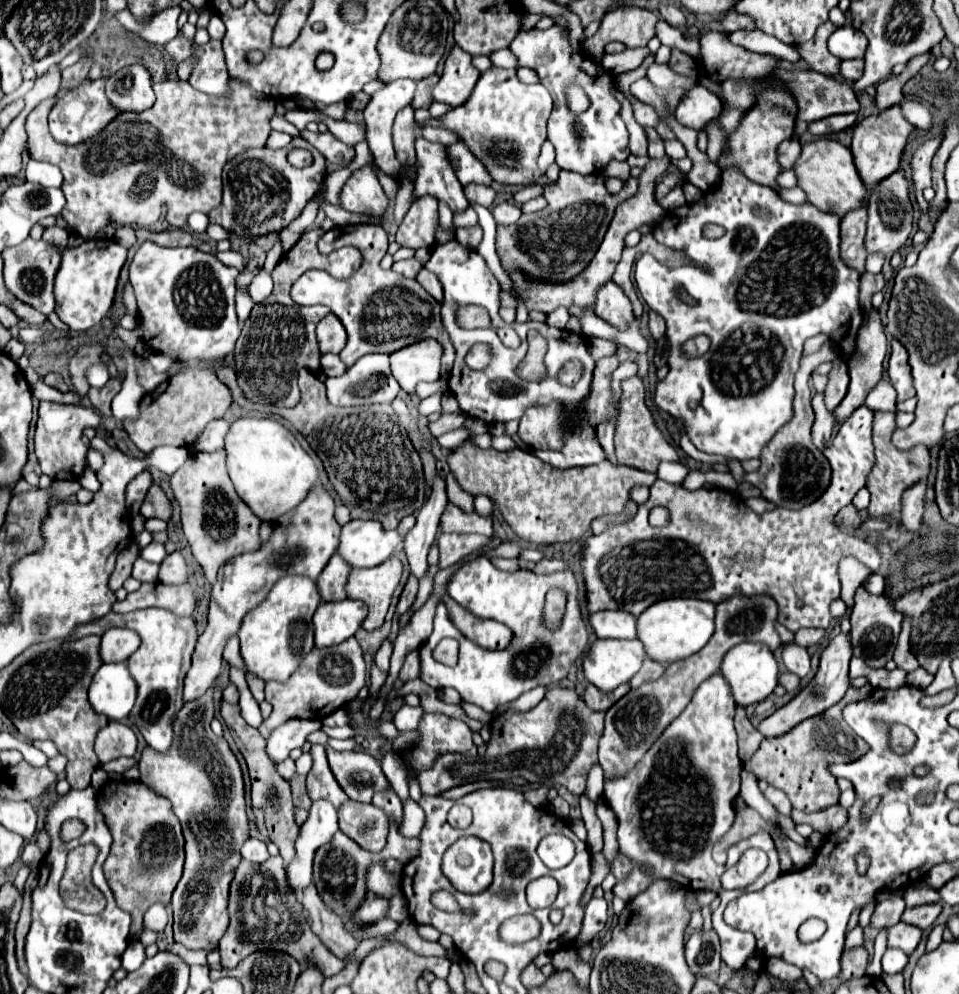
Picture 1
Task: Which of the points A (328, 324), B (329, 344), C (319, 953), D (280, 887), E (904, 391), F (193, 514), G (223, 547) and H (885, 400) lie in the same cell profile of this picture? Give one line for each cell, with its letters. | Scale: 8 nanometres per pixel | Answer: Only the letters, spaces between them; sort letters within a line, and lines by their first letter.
A B
C D
E
F G
H

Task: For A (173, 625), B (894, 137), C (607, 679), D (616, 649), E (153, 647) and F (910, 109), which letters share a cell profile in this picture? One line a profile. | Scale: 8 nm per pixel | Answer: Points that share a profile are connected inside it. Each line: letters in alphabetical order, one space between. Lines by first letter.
A E
B
C D
F

